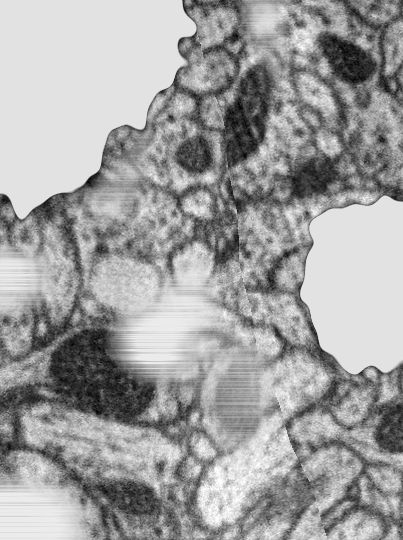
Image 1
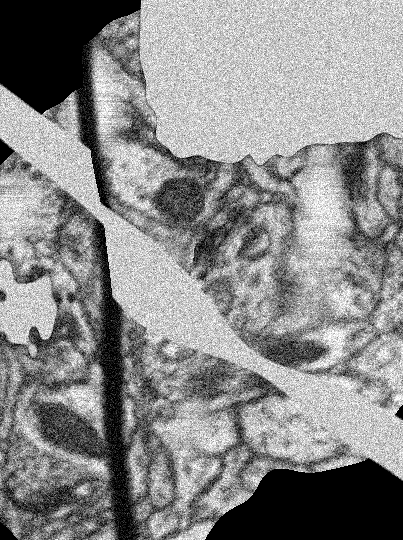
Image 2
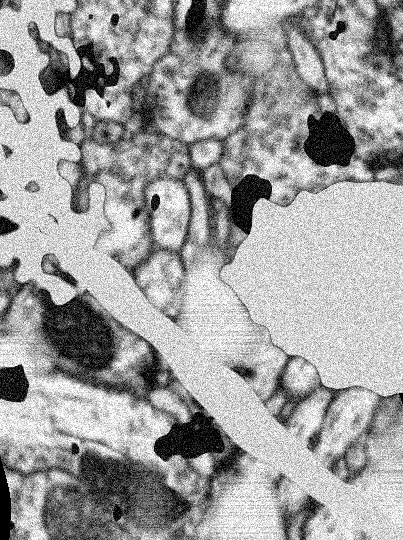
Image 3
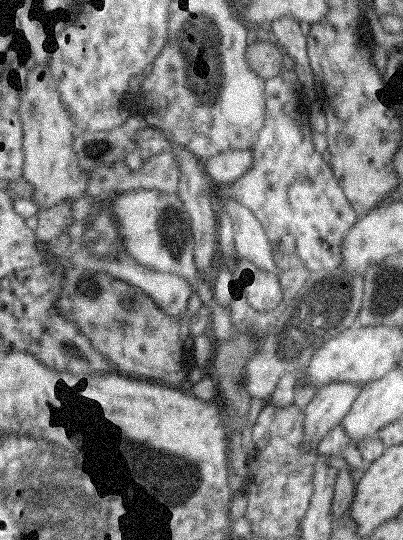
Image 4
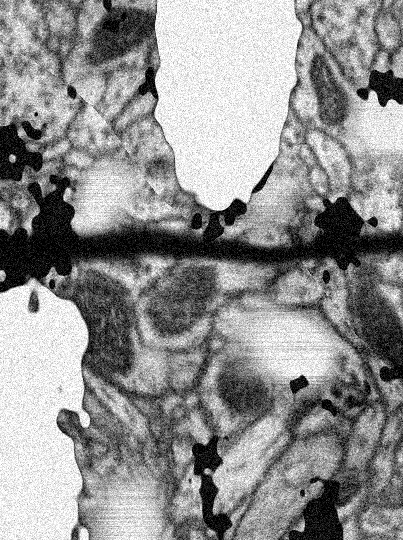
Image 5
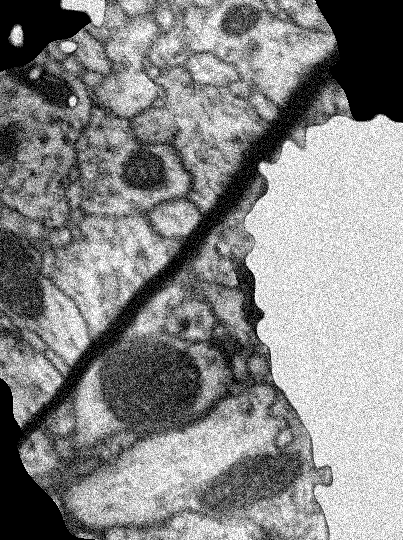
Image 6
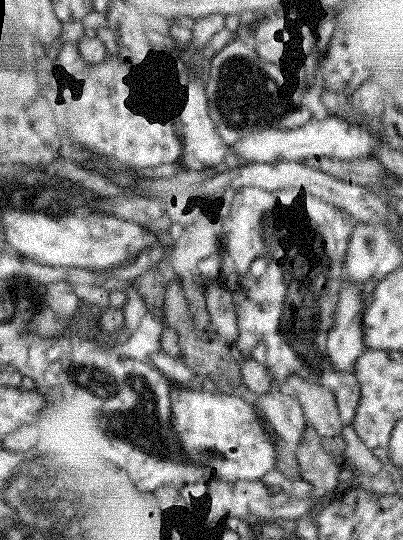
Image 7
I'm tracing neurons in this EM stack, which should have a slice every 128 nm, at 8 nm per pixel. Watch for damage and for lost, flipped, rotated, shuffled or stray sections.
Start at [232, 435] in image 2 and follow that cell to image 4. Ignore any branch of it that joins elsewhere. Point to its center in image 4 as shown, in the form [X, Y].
[327, 411]

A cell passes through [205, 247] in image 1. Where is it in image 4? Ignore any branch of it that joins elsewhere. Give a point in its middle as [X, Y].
[158, 227]

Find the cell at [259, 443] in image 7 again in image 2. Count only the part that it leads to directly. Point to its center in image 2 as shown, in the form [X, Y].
[98, 435]

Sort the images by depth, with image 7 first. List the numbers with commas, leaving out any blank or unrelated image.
7, 2, 4, 3, 6, 1, 5

